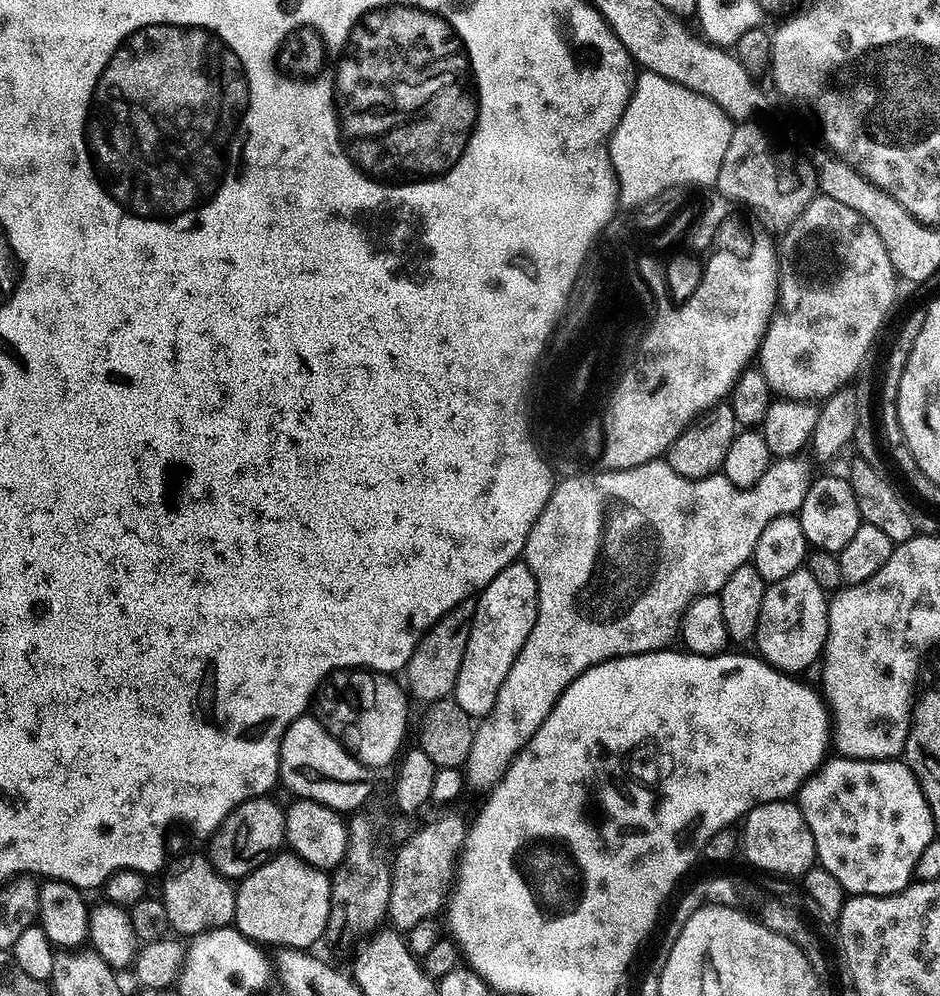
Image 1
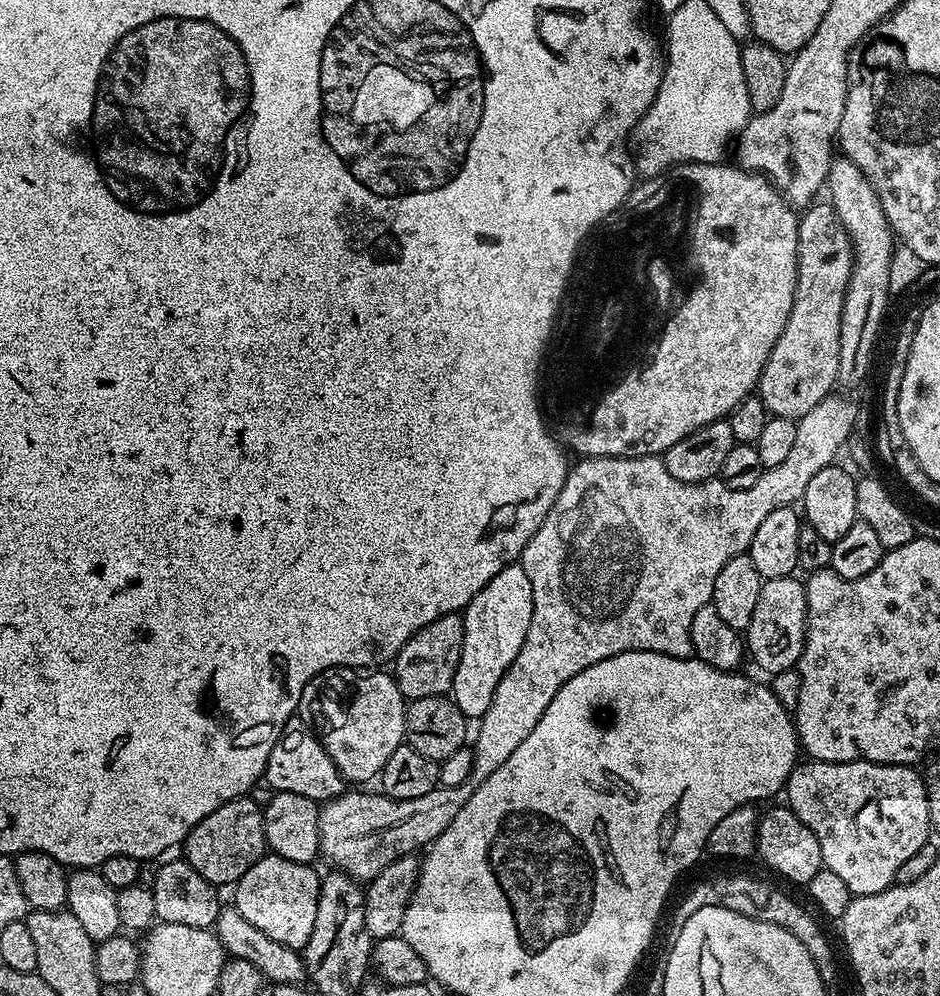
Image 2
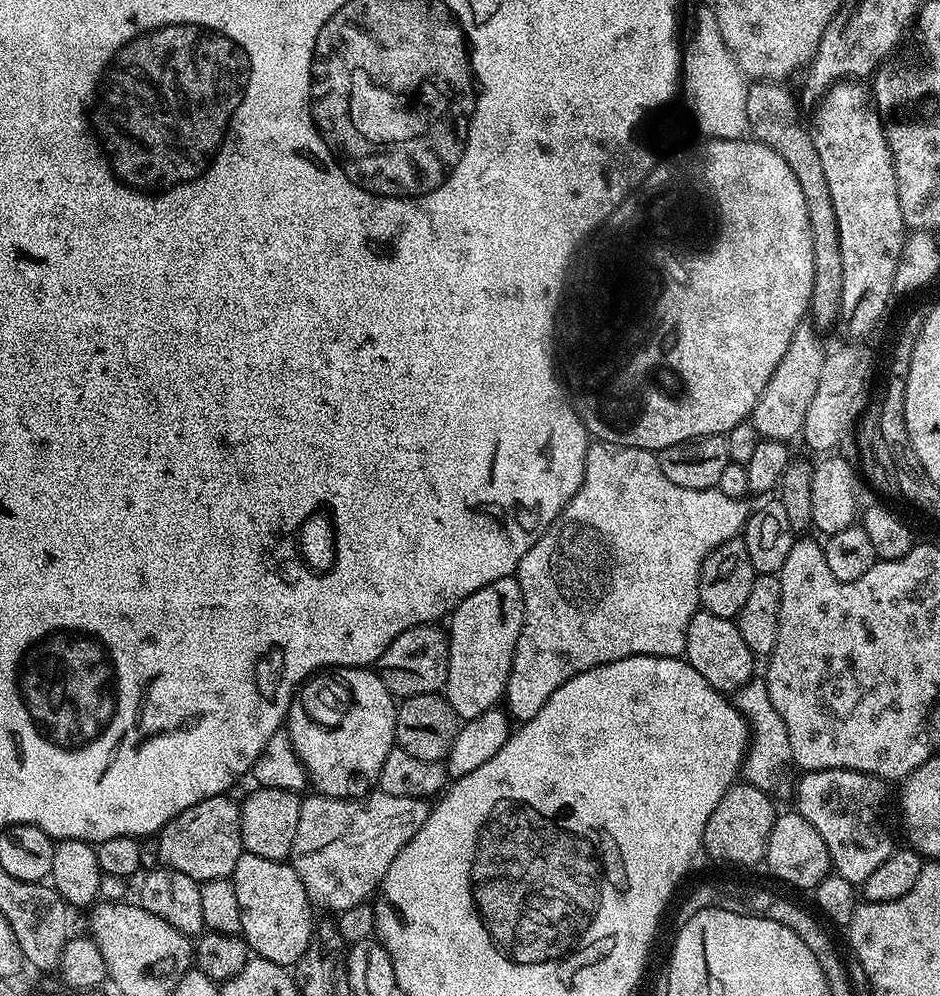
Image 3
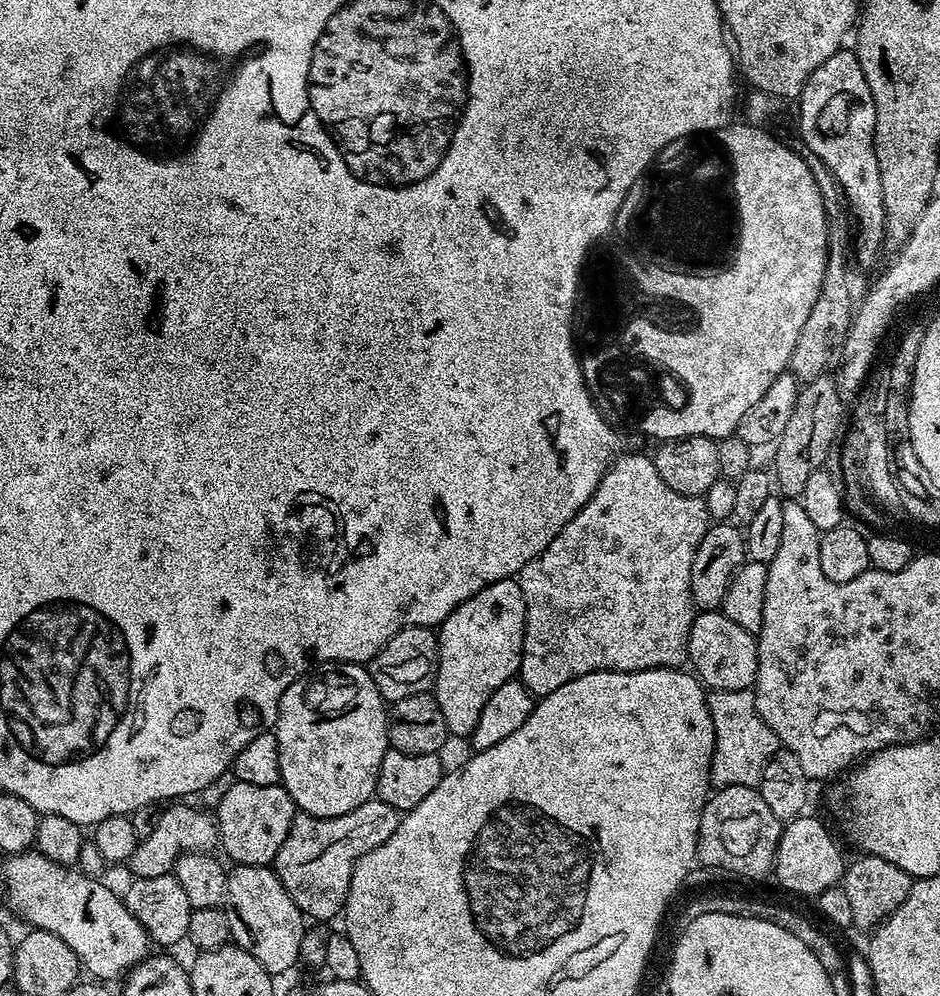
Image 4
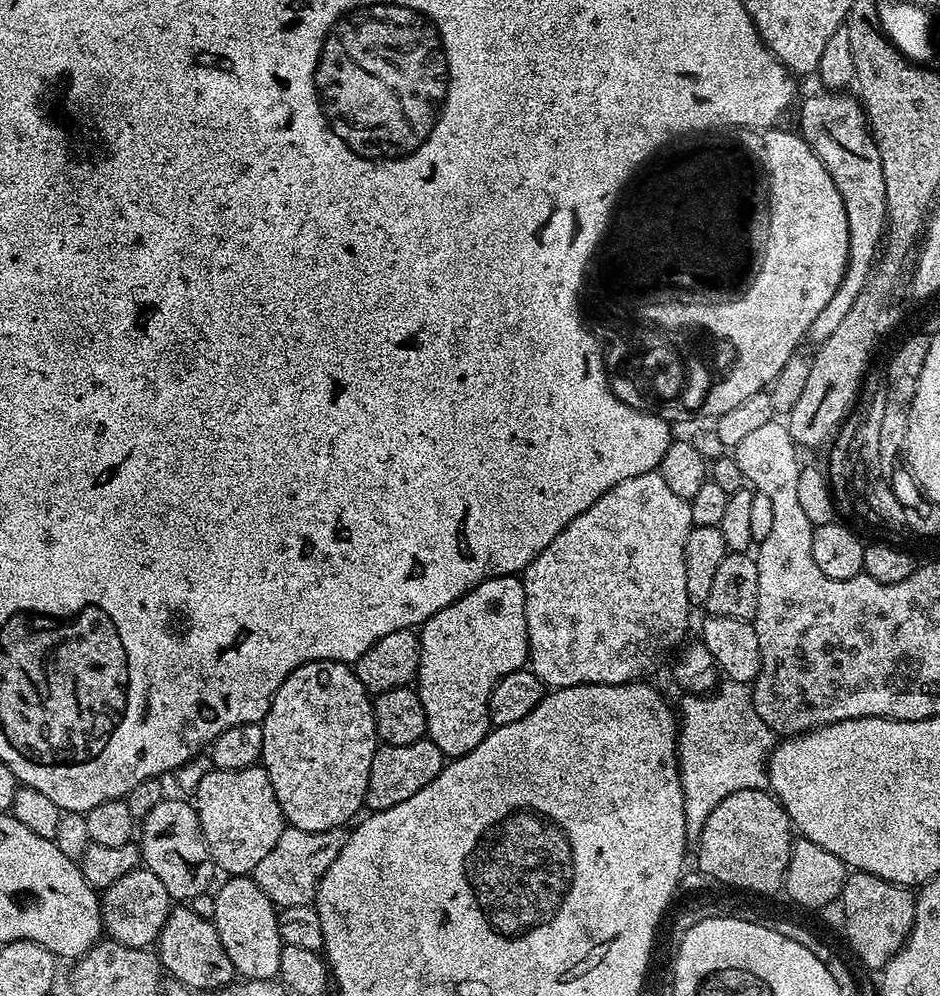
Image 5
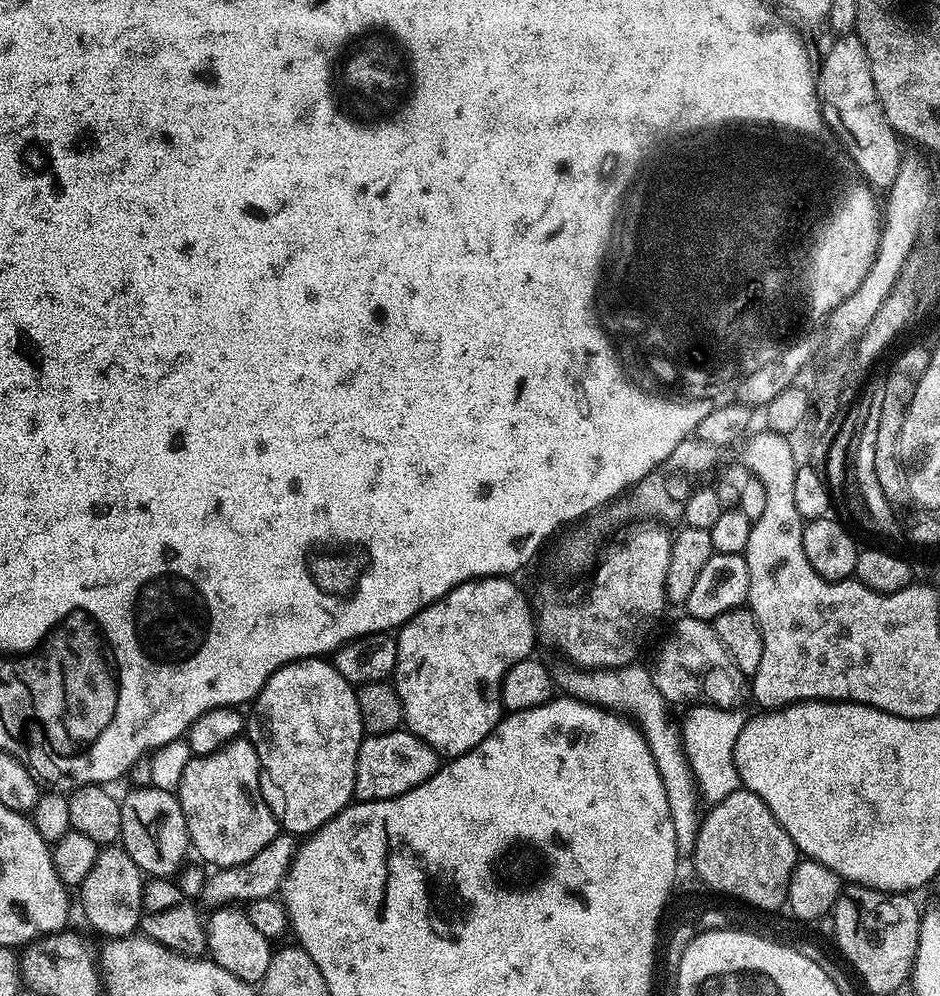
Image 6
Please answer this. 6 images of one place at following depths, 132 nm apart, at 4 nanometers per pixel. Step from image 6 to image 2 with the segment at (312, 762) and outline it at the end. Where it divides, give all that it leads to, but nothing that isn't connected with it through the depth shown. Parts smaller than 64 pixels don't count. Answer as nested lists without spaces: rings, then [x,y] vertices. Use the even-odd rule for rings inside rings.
[[[329,668],[320,672],[302,690],[298,715],[308,723],[313,734],[320,739],[320,745],[330,754],[334,766],[344,776],[345,781],[356,786],[364,786],[367,780],[375,781],[386,766],[386,758],[398,750],[404,739],[404,709],[406,701],[398,690],[395,679],[384,670],[357,670],[355,668]]]

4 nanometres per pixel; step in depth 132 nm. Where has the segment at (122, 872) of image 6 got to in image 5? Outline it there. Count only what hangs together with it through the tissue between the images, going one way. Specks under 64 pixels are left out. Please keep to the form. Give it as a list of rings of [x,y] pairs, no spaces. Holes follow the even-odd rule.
[[[143,866],[122,874],[110,887],[103,889],[100,896],[100,917],[104,923],[104,932],[128,948],[151,949],[159,940],[162,926],[173,907],[174,901],[166,886],[162,886],[156,875]]]

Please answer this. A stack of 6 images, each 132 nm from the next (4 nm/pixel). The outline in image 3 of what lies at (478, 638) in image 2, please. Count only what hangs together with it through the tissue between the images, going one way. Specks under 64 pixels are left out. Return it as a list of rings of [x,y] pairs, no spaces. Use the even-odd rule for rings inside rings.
[[[512,576],[502,578],[498,582],[490,582],[490,586],[482,586],[470,598],[466,598],[450,613],[452,625],[447,625],[448,634],[448,673],[442,694],[450,702],[461,721],[478,718],[478,714],[486,714],[486,710],[497,707],[501,703],[506,682],[510,674],[510,666],[514,658],[514,650],[518,642],[518,634],[524,625],[524,599],[520,583]]]

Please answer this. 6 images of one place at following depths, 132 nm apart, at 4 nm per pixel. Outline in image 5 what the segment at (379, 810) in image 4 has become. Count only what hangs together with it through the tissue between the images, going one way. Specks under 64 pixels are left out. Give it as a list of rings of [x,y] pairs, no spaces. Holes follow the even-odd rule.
[[[291,826],[285,827],[274,850],[270,850],[270,854],[266,854],[266,858],[254,866],[250,873],[252,880],[277,909],[311,905],[316,899],[316,887],[319,886],[320,879],[326,874],[330,862],[334,862],[342,850],[345,839],[345,833],[340,830],[307,832]]]

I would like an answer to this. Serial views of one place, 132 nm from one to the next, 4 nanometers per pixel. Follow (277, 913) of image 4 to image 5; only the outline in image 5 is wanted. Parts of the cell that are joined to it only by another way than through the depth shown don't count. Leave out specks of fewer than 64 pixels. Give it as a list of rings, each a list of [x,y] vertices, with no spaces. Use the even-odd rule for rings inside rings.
[[[251,875],[228,876],[225,884],[214,892],[214,914],[211,918],[218,930],[222,950],[230,958],[233,969],[244,980],[275,980],[280,975],[279,962],[285,944],[280,939],[278,909],[262,894]]]

